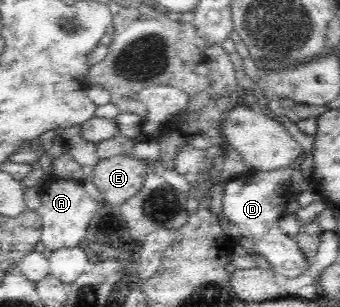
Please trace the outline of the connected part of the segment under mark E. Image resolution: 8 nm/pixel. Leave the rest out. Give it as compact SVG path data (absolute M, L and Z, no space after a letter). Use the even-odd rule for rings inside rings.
M118 155L100 160L94 169L93 182L103 200L117 208L139 193L146 182L148 167L141 159Z

